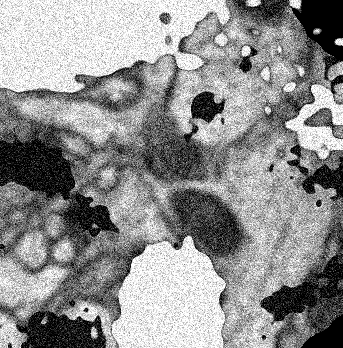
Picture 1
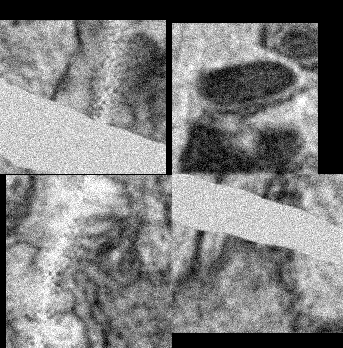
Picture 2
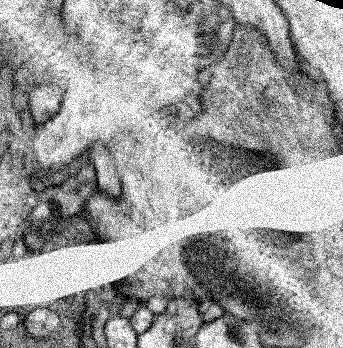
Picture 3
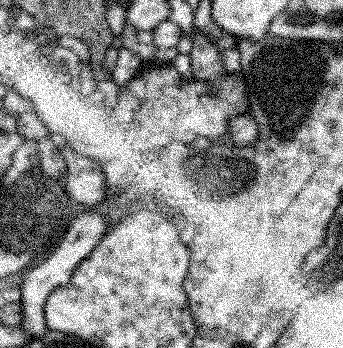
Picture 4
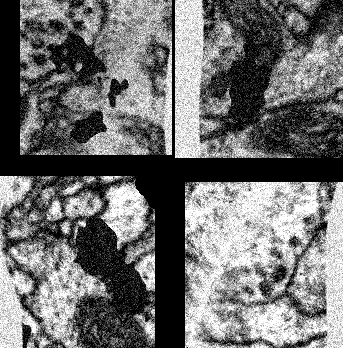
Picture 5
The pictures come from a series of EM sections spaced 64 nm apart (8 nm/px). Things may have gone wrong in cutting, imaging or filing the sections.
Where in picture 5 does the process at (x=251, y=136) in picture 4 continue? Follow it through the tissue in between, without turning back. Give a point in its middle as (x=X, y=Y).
(x=297, y=23)

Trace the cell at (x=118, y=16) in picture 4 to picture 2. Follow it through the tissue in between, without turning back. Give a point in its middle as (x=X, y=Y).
(x=116, y=347)

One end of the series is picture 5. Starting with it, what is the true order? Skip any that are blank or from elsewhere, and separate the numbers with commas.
5, 3, 2, 1, 4

